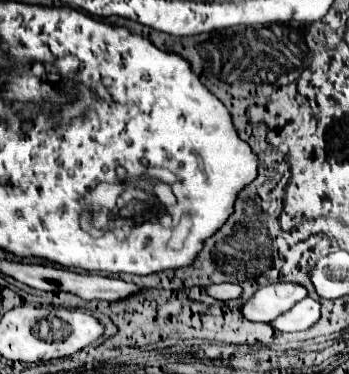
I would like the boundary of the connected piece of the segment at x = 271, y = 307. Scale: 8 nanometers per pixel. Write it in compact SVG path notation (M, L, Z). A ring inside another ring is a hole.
M267 284L259 288L249 300L243 300L239 306L245 320L251 322L271 322L281 314L281 310L289 310L293 302L299 302L307 296L307 290L299 284Z

